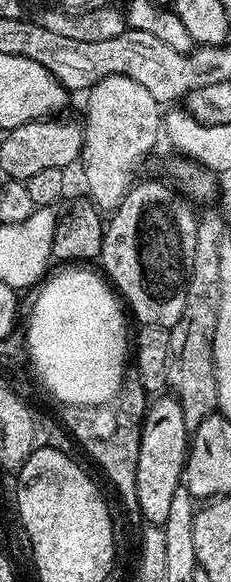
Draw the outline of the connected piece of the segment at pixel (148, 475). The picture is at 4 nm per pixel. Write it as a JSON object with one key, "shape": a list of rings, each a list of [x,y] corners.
{"shape":[[[162,394],[149,401],[140,434],[140,458],[136,462],[136,498],[140,502],[141,519],[147,520],[147,525],[161,526],[166,523],[168,510],[172,510],[172,498],[176,490],[182,487],[182,471],[186,465],[186,453],[190,451],[191,439],[191,429],[184,422],[184,410],[180,410],[180,402],[173,394]]]}

